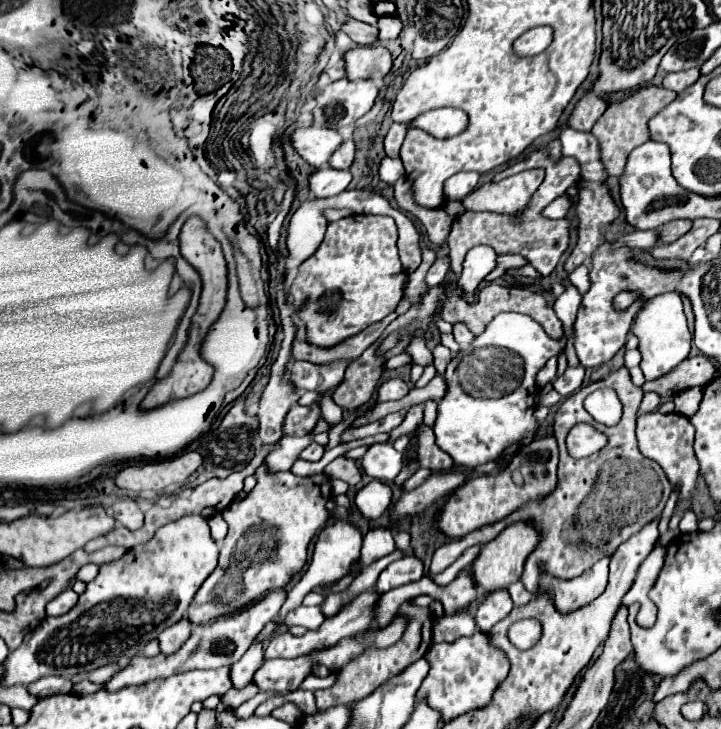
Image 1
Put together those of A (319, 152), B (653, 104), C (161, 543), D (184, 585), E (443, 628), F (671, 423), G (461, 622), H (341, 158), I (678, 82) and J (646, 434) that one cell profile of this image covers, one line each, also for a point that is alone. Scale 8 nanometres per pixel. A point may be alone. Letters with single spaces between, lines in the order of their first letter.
A
B
C D
E G
F J
H
I

